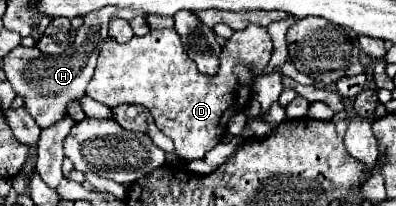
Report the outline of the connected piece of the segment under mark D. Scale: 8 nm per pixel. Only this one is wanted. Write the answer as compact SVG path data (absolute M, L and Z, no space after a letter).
M260 25L234 31L222 51L220 69L214 77L202 75L196 69L196 63L186 55L176 29L150 31L144 37L132 37L124 45L108 37L102 43L86 95L108 107L142 103L152 113L158 129L174 141L182 161L202 159L226 135L228 119L236 111L246 109L252 96L252 75L262 75L270 57L272 39L268 29Z

